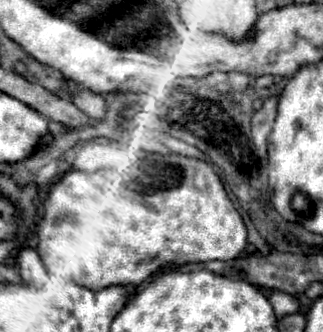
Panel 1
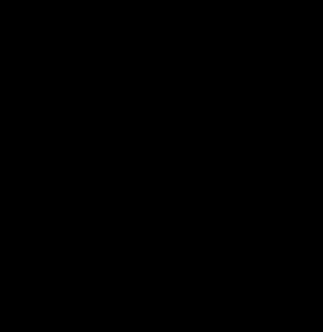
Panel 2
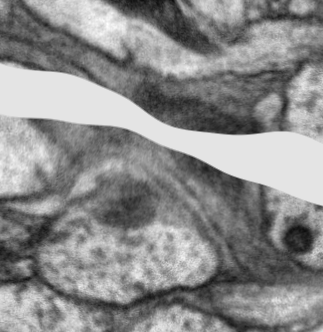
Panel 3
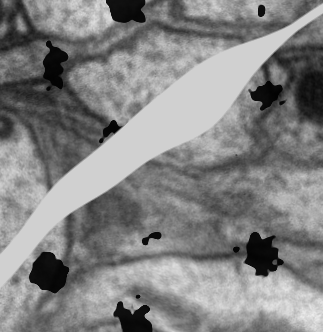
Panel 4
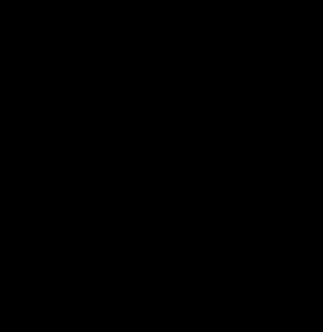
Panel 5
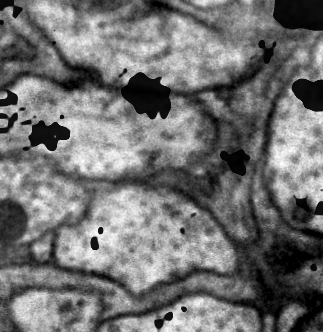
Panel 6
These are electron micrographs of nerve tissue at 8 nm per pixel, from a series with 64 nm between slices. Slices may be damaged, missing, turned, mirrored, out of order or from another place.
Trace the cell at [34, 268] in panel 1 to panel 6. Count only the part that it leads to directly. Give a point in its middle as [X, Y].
[42, 250]

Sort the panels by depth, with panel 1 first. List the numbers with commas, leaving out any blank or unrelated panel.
1, 3, 4, 6

